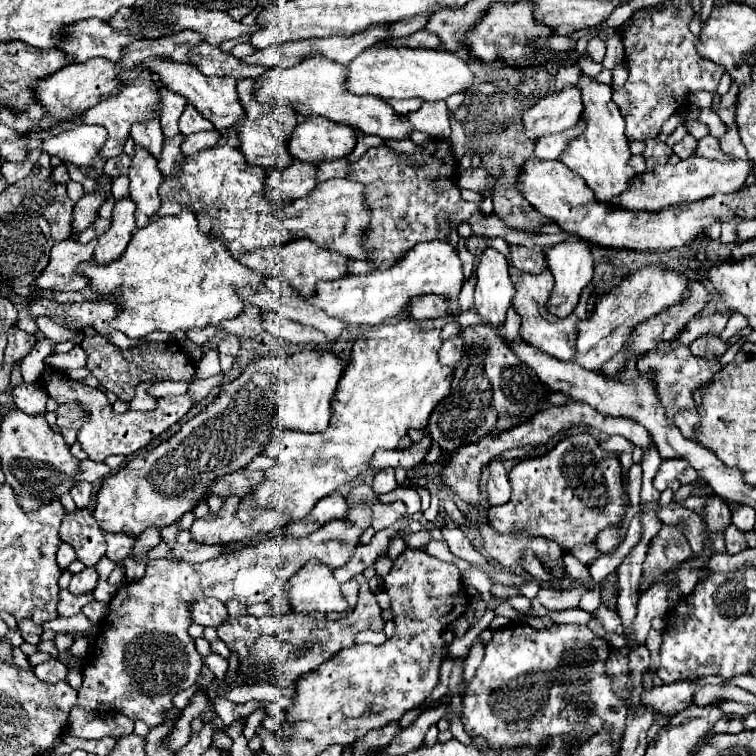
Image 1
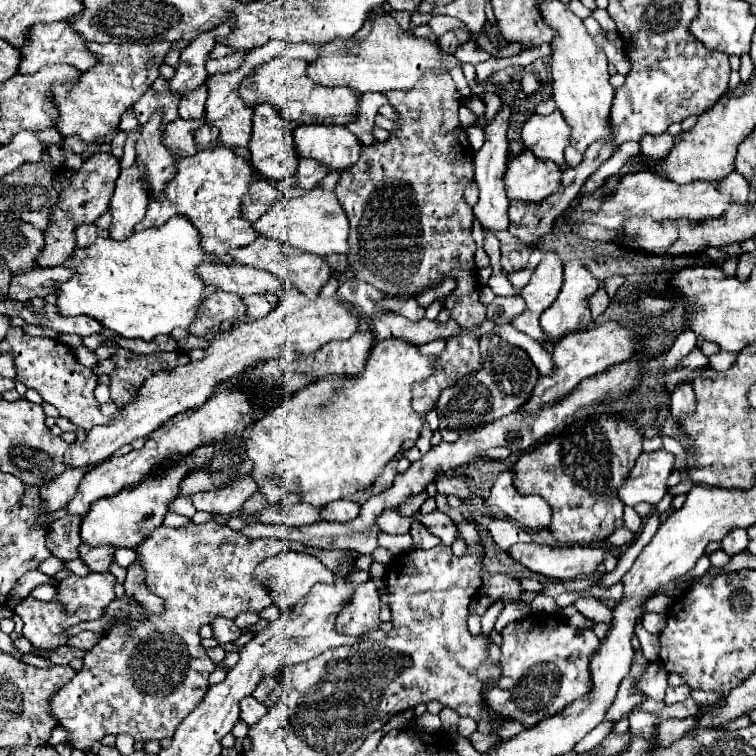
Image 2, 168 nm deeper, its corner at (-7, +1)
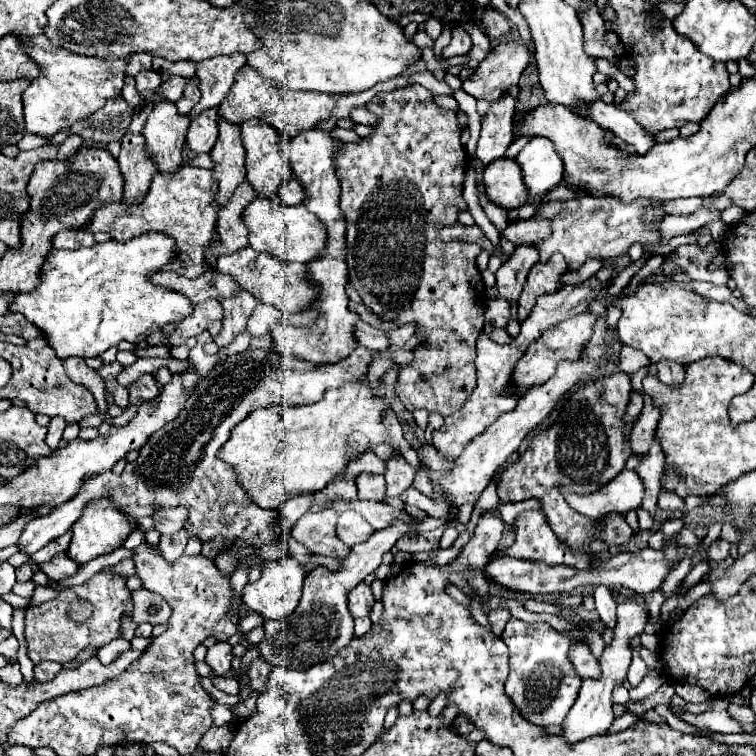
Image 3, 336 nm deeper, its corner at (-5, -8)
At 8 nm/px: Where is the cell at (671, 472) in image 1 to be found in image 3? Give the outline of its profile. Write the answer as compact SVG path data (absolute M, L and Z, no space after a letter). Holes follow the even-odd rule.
M622 470L618 480L612 480L606 488L600 488L590 496L568 492L564 496L576 512L588 518L604 518L610 512L626 514L630 510L638 510L644 500L644 482L636 470Z

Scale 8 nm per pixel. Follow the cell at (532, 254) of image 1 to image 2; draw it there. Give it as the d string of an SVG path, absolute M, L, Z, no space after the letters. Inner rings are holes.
M500 231L496 235L500 239L500 253L502 253L502 259L500 263L504 265L504 271L518 271L518 269L524 269L526 263L528 263L528 257L532 253L530 247L522 245L516 237L512 237L508 231Z

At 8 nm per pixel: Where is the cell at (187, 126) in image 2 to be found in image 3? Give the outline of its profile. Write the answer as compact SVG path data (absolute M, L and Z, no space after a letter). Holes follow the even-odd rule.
M244 54L216 56L210 60L202 60L198 64L198 72L196 72L196 76L200 80L202 98L192 108L188 118L194 120L196 116L200 116L200 112L204 112L208 108L218 108L222 104L222 100L226 98L226 94L230 92L230 86L234 84L238 70L244 66L246 66Z

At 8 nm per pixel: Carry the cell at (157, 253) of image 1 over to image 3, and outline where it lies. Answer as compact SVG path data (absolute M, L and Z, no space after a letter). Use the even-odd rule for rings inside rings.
M150 232L142 234L138 238L132 238L128 242L116 242L108 240L102 244L94 244L90 248L78 248L78 250L52 250L48 254L48 260L42 266L40 286L34 292L18 294L14 302L10 304L12 312L20 312L36 324L48 344L56 350L60 358L68 356L100 356L104 350L118 346L118 342L144 342L152 332L162 330L166 324L180 324L184 318L190 316L194 310L194 304L180 292L174 292L164 286L156 286L152 282L152 274L156 274L162 266L178 260L176 258L176 242L174 238Z

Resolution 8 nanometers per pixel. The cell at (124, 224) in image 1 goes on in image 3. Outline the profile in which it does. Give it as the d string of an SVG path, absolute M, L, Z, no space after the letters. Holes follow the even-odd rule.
M126 134L122 138L118 164L124 176L124 200L130 204L142 202L148 194L152 176L156 174L154 162L146 156L142 134Z

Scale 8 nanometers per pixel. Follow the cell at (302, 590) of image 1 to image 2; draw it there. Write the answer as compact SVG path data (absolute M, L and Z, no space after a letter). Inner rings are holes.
M282 551L280 555L274 555L272 559L266 559L264 563L260 563L260 567L256 567L256 571L254 571L254 579L262 587L266 587L266 591L274 599L274 605L278 605L280 609L290 609L310 593L310 589L316 581L330 583L332 581L332 571L328 571L316 557L312 557L306 551L302 551L302 553Z

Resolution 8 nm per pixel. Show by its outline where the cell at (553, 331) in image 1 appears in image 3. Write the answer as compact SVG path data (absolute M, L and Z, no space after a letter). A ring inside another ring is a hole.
M554 254L548 262L538 262L530 270L530 276L524 284L524 290L518 298L518 322L524 322L532 312L536 298L542 294L554 294L560 290L560 278L568 272L562 256Z

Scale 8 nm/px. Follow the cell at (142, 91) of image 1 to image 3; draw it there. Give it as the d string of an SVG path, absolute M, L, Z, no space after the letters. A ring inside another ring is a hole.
M44 34L34 36L30 40L20 38L22 44L26 44L26 52L38 60L38 66L42 68L42 76L32 80L32 84L26 88L22 102L24 102L24 120L26 130L30 134L38 136L54 136L56 132L62 132L70 128L76 120L84 120L96 110L100 110L106 100L122 96L124 80L126 80L126 66L128 58L98 58L98 56L82 56L74 54L66 48L58 48L52 44Z

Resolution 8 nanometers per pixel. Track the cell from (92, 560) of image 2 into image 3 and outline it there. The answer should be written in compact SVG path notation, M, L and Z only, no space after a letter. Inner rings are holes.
M62 554L62 556L56 556L50 564L40 564L40 570L50 576L52 580L64 580L68 576L74 576L78 572L80 564L74 562L68 554Z

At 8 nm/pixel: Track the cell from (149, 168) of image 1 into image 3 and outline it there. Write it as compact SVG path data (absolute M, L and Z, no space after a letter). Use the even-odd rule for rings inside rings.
M168 100L158 102L144 124L146 152L154 160L158 172L174 174L182 168L182 146L188 132L188 116L178 114Z

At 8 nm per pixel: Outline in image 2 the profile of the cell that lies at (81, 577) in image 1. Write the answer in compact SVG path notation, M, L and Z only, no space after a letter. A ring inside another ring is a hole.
M90 573L86 577L76 577L70 575L64 581L58 583L58 593L50 602L36 601L34 597L26 597L16 609L14 613L18 613L24 621L24 637L38 649L54 649L60 645L66 645L68 635L66 629L82 623L82 621L92 621L92 619L100 619L104 615L104 609L116 599L114 595L114 585L116 585L116 577L112 573Z

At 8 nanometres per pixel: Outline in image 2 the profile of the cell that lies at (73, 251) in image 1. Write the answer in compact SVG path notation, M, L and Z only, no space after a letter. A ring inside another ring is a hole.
M60 265L60 267L28 271L28 275L14 275L10 279L10 287L8 287L6 299L28 301L32 297L46 297L46 295L54 293L54 285L52 283L62 283L72 273L74 271L70 271L68 267Z

